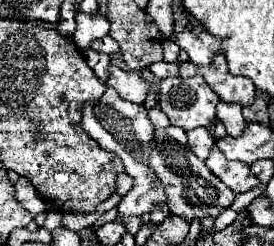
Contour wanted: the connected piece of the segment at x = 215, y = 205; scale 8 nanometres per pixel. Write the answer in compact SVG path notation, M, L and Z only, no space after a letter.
M165 127L157 129L155 133L155 147L151 149L149 167L157 173L159 181L163 183L169 211L175 215L185 217L187 221L193 219L205 219L205 217L217 217L225 207L231 205L233 193L227 189L213 173L207 169L207 165L195 157L195 153L187 147L187 135L185 131L177 127Z

